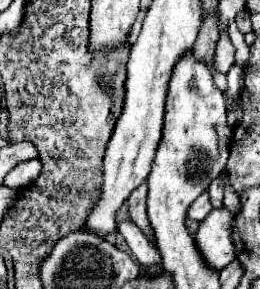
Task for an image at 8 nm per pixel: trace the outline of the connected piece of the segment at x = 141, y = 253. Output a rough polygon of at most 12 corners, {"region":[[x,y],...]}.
{"region":[[134,222],[118,224],[140,266],[160,264],[154,238]]}

